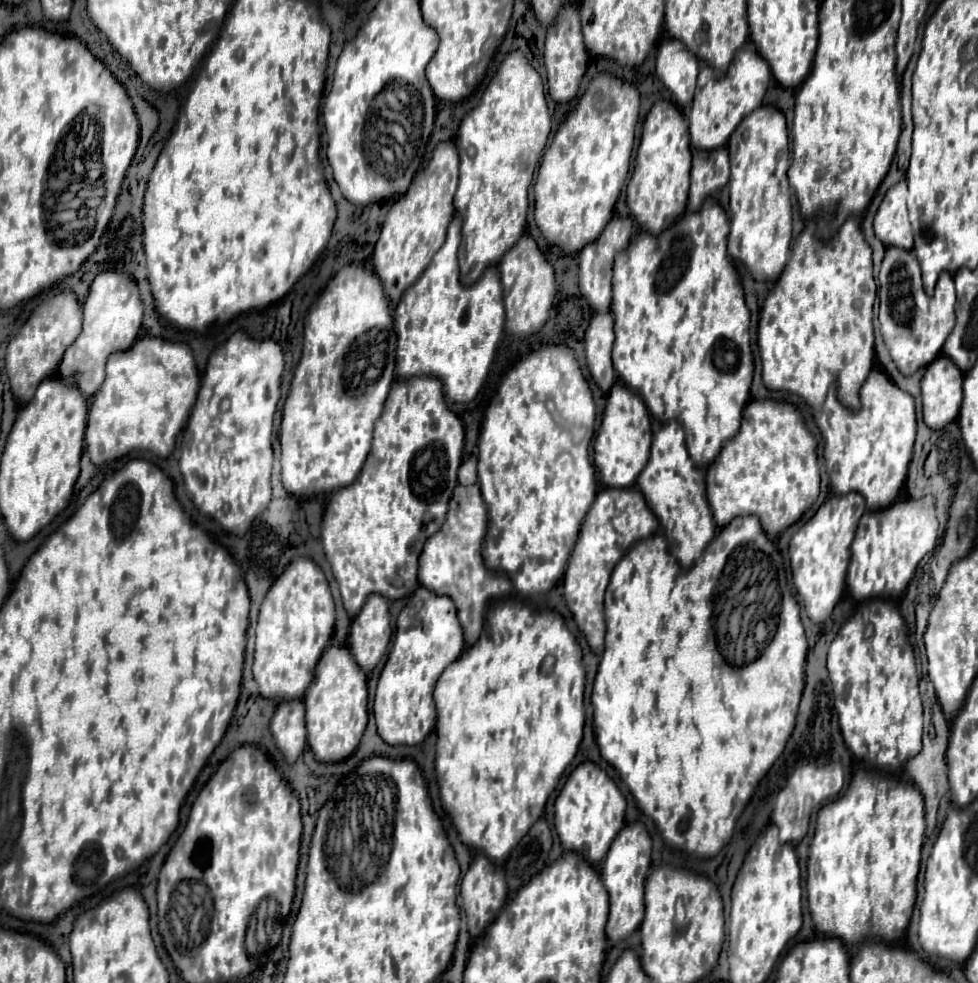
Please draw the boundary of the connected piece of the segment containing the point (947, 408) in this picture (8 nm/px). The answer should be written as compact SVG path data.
M940 355L920 381L922 385L922 415L930 429L944 429L956 421L962 405L962 371Z

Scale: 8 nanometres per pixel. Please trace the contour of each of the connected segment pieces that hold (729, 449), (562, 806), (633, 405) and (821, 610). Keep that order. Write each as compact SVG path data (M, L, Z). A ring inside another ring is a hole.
M754 399L742 413L742 425L734 439L730 439L716 463L706 473L706 497L718 527L726 527L738 515L756 515L762 529L770 537L778 537L784 529L802 519L802 515L814 505L820 493L820 467L816 455L816 441L804 425L800 411L788 403L772 399Z
M586 761L568 775L560 795L556 797L554 809L556 809L554 827L562 847L566 851L580 853L590 865L600 865L618 831L624 827L626 799L622 797L616 783L606 775L606 771Z
M616 383L610 389L604 419L598 429L596 441L594 441L594 463L600 471L600 481L606 487L632 487L636 483L638 471L646 465L646 459L650 455L650 443L652 443L652 421L646 411L646 405L634 391L628 387Z
M858 493L832 495L816 511L816 515L794 533L790 541L792 581L804 603L806 615L810 617L812 623L818 623L818 625L824 623L832 615L834 607L838 605L844 593L846 573L848 573L850 555L852 555L850 545L864 511L866 511L866 503L862 495Z

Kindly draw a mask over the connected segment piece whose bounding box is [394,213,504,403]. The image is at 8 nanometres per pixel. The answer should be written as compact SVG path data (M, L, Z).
M456 213L448 227L444 245L434 255L432 263L422 273L422 277L406 291L406 295L398 303L396 313L394 313L394 329L398 335L396 373L402 379L410 379L416 375L434 375L442 383L446 395L452 401L466 403L476 397L476 393L480 391L482 383L488 377L490 365L494 361L494 355L502 337L504 307L502 307L502 285L498 283L496 267L486 269L484 275L470 287L460 283L460 271L458 271L460 231L462 231L462 219L458 219L458 213Z

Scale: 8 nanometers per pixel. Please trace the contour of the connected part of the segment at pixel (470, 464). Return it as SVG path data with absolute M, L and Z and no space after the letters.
M472 455L470 459L466 459L458 471L458 483L464 485L464 487L472 487L476 481L478 481L478 473L476 473L476 457Z

